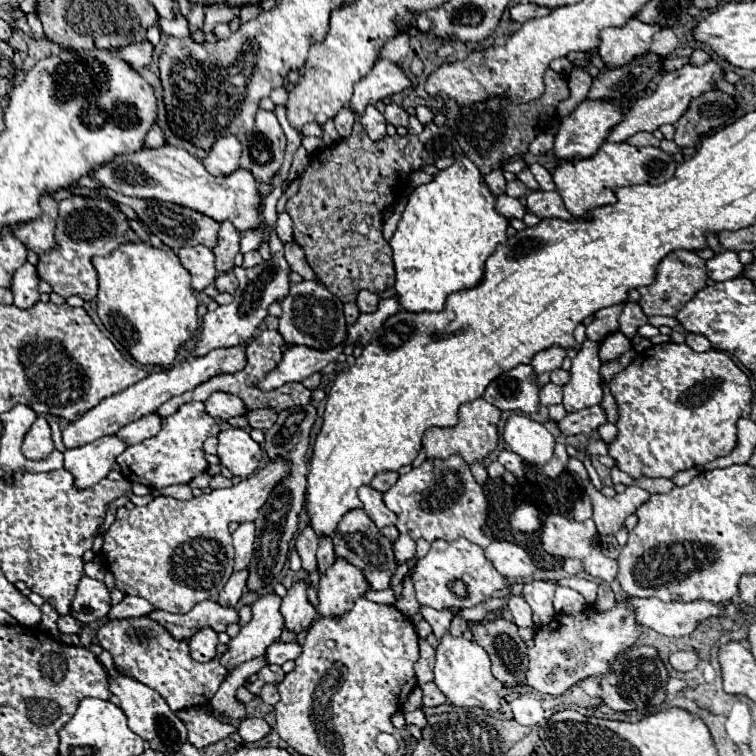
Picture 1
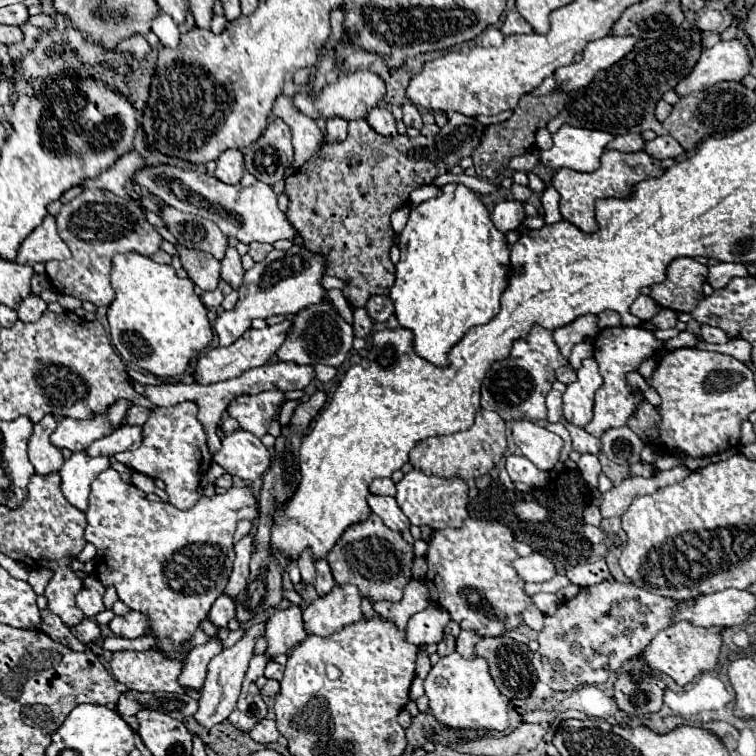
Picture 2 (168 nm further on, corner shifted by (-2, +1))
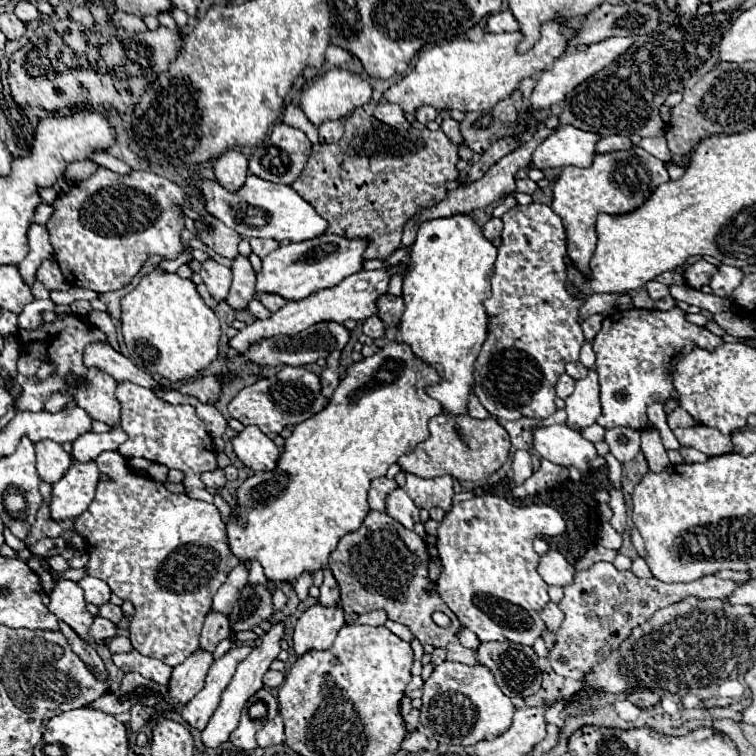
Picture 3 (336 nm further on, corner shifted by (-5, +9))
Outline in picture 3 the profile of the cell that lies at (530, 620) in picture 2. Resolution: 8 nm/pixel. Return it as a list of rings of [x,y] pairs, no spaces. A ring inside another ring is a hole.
[[[547,603],[545,605],[545,609],[539,613],[541,615],[541,619],[545,621],[545,625],[547,625],[547,629],[549,631],[555,631],[561,623],[563,623],[563,611],[555,605],[555,603]]]

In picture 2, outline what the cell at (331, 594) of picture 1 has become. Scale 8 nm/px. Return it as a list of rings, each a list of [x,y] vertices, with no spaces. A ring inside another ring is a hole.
[[[336,585],[326,597],[318,597],[310,603],[302,619],[306,635],[328,637],[338,633],[342,627],[362,619],[360,593],[354,585]]]

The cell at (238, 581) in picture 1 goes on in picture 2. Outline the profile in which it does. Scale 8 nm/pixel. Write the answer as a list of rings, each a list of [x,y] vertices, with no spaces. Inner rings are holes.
[[[220,595],[220,597],[214,601],[208,619],[210,619],[218,629],[224,629],[224,627],[228,627],[228,621],[230,621],[234,615],[236,615],[234,599],[228,597],[228,595]]]

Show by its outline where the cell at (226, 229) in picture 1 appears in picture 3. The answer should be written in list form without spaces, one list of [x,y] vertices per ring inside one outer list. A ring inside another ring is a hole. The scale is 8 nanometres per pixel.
[[[237,255],[231,265],[233,271],[233,283],[227,295],[227,303],[233,309],[245,309],[247,301],[255,297],[255,271],[247,257]]]

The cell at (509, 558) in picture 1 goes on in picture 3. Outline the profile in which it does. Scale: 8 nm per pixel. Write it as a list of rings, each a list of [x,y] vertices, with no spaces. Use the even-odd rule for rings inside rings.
[[[553,549],[539,557],[537,571],[547,585],[569,585],[575,573],[573,565],[569,565],[567,559],[559,551],[553,551]]]

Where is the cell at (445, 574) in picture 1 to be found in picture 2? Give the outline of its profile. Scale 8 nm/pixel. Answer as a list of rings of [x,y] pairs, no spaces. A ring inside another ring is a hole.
[[[464,519],[462,527],[458,529],[442,529],[434,531],[430,539],[430,547],[426,553],[428,561],[428,573],[424,577],[424,583],[430,589],[432,601],[446,609],[452,615],[452,621],[456,621],[462,629],[478,631],[480,637],[500,637],[506,631],[514,631],[522,625],[522,611],[532,603],[532,597],[524,591],[524,581],[518,577],[518,573],[512,567],[512,561],[518,557],[514,549],[516,541],[516,529],[494,521],[494,519]]]

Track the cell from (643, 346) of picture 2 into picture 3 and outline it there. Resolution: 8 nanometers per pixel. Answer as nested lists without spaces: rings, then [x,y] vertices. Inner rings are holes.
[[[633,307],[605,317],[601,331],[593,339],[603,407],[597,423],[605,429],[631,427],[643,431],[649,425],[647,405],[653,401],[667,401],[671,395],[677,395],[671,375],[667,373],[667,365],[671,357],[691,341],[703,349],[713,349],[723,343],[721,337],[709,333],[705,327],[687,323],[685,313],[679,307],[671,311],[647,311]]]

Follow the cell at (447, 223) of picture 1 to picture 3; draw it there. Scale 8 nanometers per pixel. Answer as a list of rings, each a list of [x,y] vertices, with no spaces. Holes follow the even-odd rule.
[[[457,213],[457,215],[451,215],[451,217],[443,217],[443,219],[431,219],[431,221],[425,221],[419,225],[419,231],[417,231],[417,237],[415,237],[415,243],[411,247],[411,253],[409,253],[409,265],[407,265],[407,271],[403,275],[403,301],[405,301],[405,313],[401,317],[401,323],[399,323],[399,329],[401,329],[401,339],[411,345],[413,353],[421,359],[425,359],[429,365],[433,365],[439,375],[441,375],[441,381],[433,387],[427,387],[427,393],[441,401],[445,411],[447,413],[453,413],[453,415],[463,415],[467,411],[467,397],[469,397],[469,391],[471,391],[471,385],[473,385],[473,363],[481,351],[481,345],[487,337],[487,311],[485,311],[485,297],[489,293],[489,277],[493,273],[493,267],[495,267],[495,259],[497,259],[497,247],[483,235],[483,229],[481,225],[477,223],[475,215],[473,213]]]

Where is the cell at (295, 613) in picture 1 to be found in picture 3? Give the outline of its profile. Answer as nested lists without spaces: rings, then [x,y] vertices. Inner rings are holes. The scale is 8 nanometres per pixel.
[[[281,621],[273,623],[271,629],[261,637],[261,645],[255,647],[255,649],[251,651],[251,655],[249,655],[247,659],[243,659],[243,661],[237,665],[237,671],[235,671],[235,675],[233,675],[233,681],[231,681],[229,687],[225,689],[225,695],[221,695],[221,703],[219,703],[217,711],[213,713],[213,719],[209,721],[209,725],[207,725],[207,727],[203,729],[203,733],[201,733],[201,739],[203,739],[205,747],[211,747],[211,749],[213,749],[213,747],[219,747],[219,745],[225,743],[225,741],[229,739],[229,735],[237,729],[241,709],[243,709],[245,701],[247,701],[251,695],[255,695],[255,693],[263,687],[261,679],[263,679],[265,671],[269,669],[271,661],[277,659],[277,655],[279,655],[279,651],[281,651],[281,645],[279,645],[279,643],[281,643],[283,637],[285,637],[285,625],[283,625]]]

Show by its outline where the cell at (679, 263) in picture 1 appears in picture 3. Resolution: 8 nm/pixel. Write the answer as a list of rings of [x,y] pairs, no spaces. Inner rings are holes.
[[[699,259],[697,263],[685,267],[683,279],[685,279],[685,283],[687,283],[689,287],[693,287],[693,289],[699,291],[703,285],[709,285],[709,281],[711,281],[711,277],[713,277],[715,273],[717,273],[717,267],[715,267],[715,265],[707,263],[705,259]]]

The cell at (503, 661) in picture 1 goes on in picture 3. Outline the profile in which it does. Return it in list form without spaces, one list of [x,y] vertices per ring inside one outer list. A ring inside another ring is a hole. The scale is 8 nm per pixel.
[[[489,641],[489,643],[481,643],[477,649],[477,659],[489,667],[489,671],[493,673],[497,685],[501,687],[501,691],[507,697],[529,697],[533,693],[539,691],[541,687],[541,669],[539,669],[539,657],[533,651],[533,647],[527,645],[517,645],[517,643],[509,643],[509,641]]]

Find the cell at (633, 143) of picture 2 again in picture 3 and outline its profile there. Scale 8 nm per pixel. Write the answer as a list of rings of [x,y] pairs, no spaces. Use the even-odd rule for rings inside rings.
[[[609,135],[599,139],[597,143],[597,153],[611,153],[611,151],[619,151],[619,149],[631,149],[633,143],[629,137],[625,135]]]

